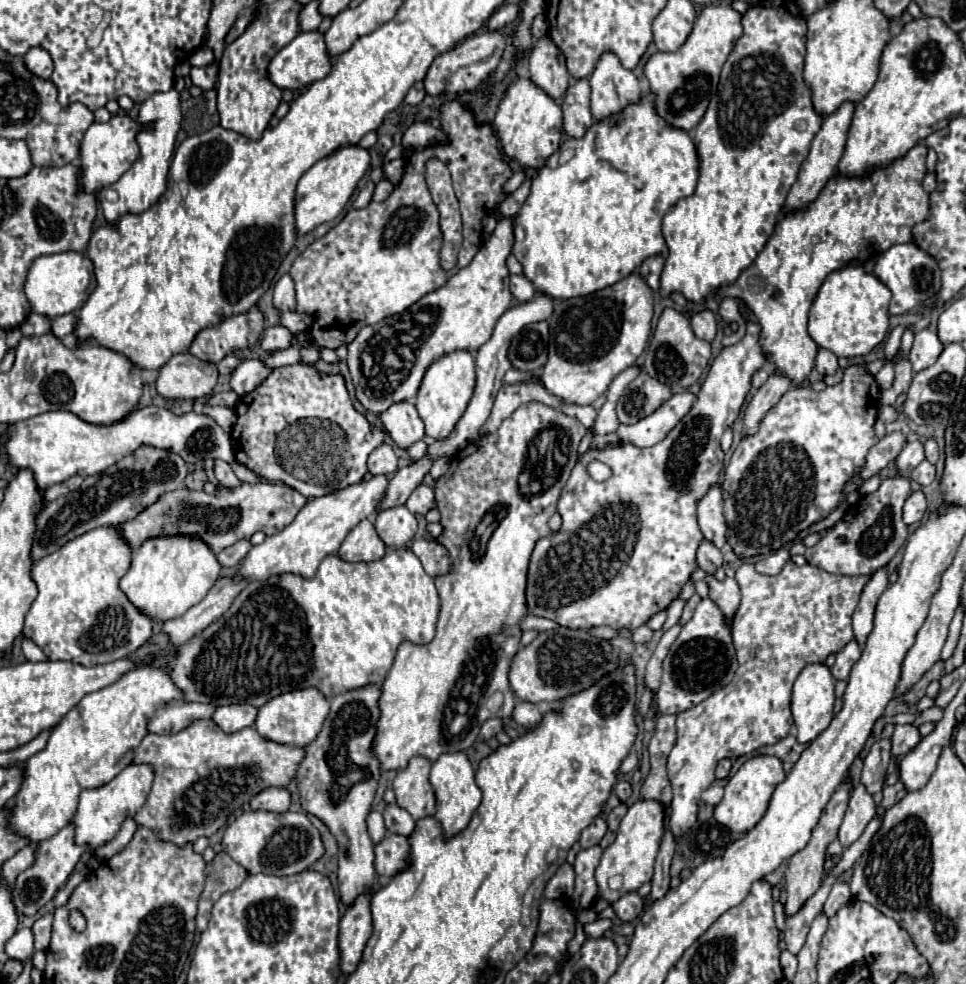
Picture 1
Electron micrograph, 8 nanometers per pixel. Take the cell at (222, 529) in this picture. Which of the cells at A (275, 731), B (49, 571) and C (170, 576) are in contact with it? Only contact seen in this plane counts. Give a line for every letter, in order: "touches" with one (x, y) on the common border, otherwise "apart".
A: apart
B: touches (123, 538)
C: touches (179, 535)

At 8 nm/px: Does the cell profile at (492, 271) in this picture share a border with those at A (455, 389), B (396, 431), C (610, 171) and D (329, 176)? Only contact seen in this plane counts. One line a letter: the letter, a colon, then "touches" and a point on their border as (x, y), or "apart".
A: touches (434, 361)
B: touches (395, 403)
C: touches (513, 235)
D: apart

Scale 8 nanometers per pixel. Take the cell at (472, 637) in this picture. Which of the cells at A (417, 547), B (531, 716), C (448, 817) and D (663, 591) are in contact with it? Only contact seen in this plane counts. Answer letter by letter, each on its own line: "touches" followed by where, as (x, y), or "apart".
A: touches (450, 558)
B: touches (513, 710)
C: touches (449, 753)
D: touches (527, 570)

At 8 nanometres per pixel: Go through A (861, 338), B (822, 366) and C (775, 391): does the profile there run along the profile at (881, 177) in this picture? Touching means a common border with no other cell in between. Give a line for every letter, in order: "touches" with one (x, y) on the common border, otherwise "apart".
A: touches (813, 302)
B: touches (815, 358)
C: touches (782, 375)

